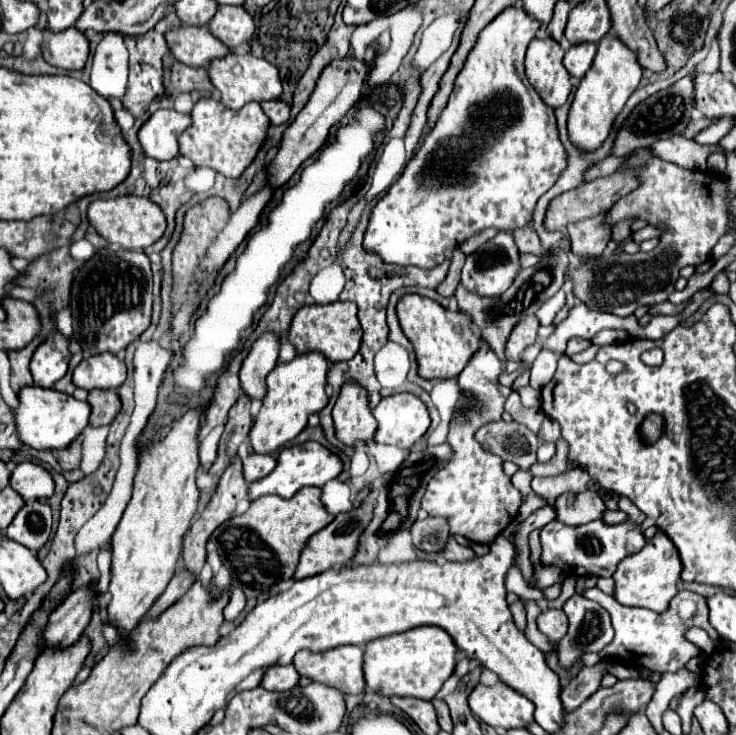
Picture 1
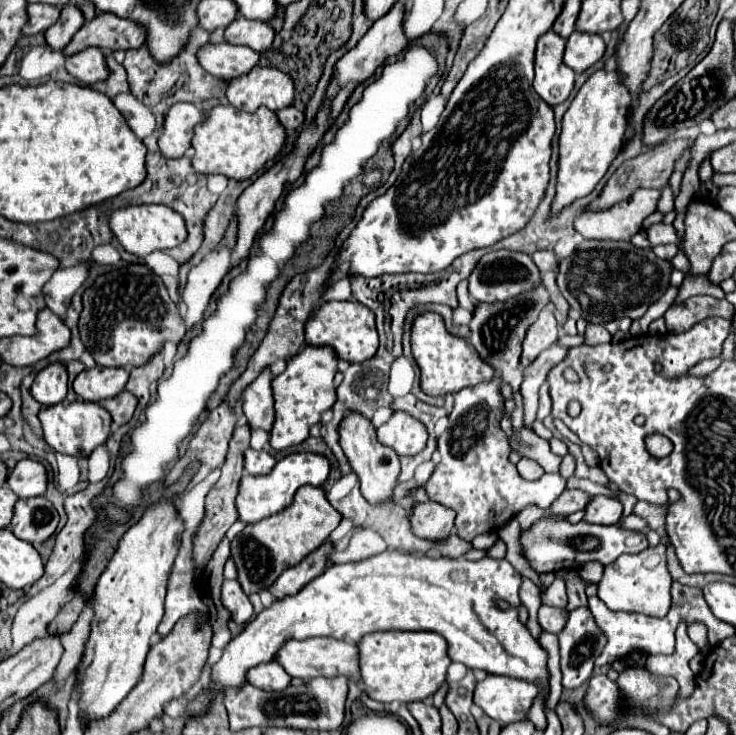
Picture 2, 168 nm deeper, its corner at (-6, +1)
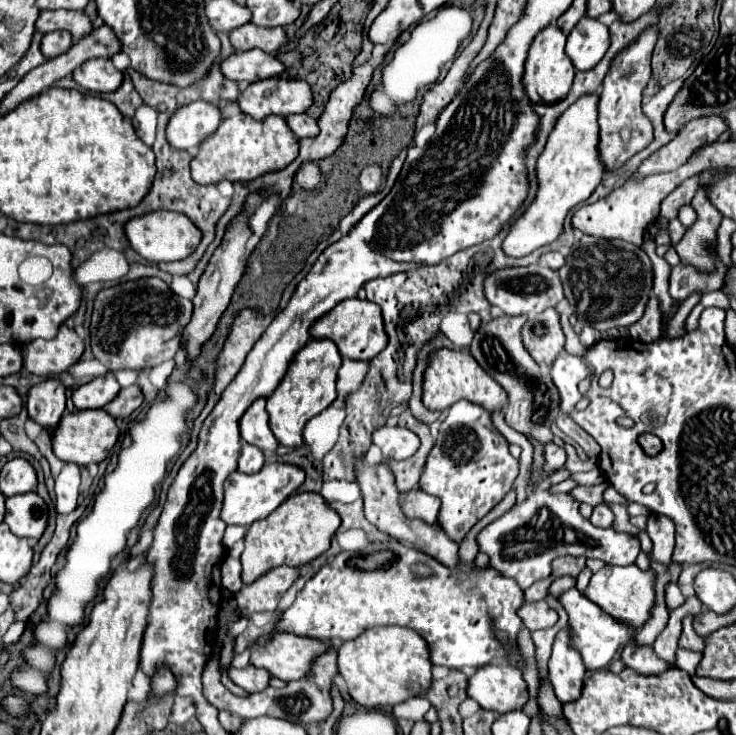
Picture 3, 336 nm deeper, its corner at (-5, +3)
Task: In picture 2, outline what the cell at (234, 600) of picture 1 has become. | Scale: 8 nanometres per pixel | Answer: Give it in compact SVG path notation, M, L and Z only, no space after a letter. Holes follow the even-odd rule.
M224 580L222 582L222 606L230 612L230 618L236 624L246 624L252 618L252 604L244 594L238 580Z

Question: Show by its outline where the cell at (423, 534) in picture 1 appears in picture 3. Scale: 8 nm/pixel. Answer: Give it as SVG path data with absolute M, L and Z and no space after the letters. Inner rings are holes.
M423 490L405 492L401 494L401 508L407 518L417 518L427 524L435 524L441 510L441 500L425 494Z

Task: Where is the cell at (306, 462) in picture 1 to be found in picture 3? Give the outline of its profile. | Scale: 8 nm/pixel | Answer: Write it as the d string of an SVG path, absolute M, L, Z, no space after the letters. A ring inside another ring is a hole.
M269 462L265 464L259 472L255 474L241 474L233 472L225 480L225 500L223 500L223 512L221 518L227 524L241 524L241 526L251 526L255 520L267 518L283 500L287 500L297 488L303 484L305 472L303 468L295 464L281 464L281 462Z

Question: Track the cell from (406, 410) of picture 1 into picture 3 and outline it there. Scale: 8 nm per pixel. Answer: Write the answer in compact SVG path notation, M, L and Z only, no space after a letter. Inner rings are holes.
M383 426L373 432L373 444L377 444L383 452L383 458L403 460L413 456L419 450L419 438L409 428L401 426Z

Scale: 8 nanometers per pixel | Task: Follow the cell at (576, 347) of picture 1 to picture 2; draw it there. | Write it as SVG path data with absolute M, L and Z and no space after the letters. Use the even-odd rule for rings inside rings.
M588 326L584 332L586 344L600 344L600 342L612 342L612 334L604 326Z

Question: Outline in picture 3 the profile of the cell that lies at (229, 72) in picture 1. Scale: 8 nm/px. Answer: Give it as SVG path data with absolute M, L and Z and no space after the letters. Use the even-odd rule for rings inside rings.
M265 78L249 84L237 98L239 108L255 120L269 114L287 116L305 112L313 102L311 88L303 80L285 78Z

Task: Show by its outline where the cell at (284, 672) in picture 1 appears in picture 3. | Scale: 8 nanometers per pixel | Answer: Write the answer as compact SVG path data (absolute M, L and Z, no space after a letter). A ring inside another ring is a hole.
M249 664L247 668L241 668L241 670L231 666L229 676L237 686L245 688L247 692L261 692L261 690L265 690L269 686L269 680L271 680L271 674L267 670L257 668L253 664Z

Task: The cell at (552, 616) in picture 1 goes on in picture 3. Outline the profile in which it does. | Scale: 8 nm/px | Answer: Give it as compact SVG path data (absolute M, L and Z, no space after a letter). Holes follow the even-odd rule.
M545 600L539 602L523 602L523 606L517 612L523 620L523 624L533 632L533 630L543 630L543 628L551 628L555 626L555 622L559 620L557 612L553 608L547 606Z

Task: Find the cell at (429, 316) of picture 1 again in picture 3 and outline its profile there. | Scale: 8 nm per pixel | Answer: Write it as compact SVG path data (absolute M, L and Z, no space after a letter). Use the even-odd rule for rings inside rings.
M439 348L429 354L429 364L423 374L423 404L431 410L445 410L457 400L471 400L487 408L489 412L505 406L505 390L477 364L477 360L467 350Z

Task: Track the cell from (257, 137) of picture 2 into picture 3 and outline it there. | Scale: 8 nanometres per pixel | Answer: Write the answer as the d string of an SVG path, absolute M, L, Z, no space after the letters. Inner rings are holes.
M237 114L223 118L213 136L205 138L199 146L197 156L191 160L191 176L199 184L215 184L219 180L247 182L265 172L281 170L297 158L299 144L293 132L281 116L267 116L263 120L253 120L247 114Z

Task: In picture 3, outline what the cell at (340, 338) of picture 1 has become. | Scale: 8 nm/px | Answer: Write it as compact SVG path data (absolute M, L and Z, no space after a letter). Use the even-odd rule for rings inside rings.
M351 298L351 300L343 300L341 304L337 304L333 310L329 310L325 316L321 316L313 326L311 326L311 336L313 338L327 338L333 340L341 352L343 358L351 358L351 360L373 360L387 344L387 334L383 330L383 316L377 304L369 302L369 300L359 300L359 298Z

